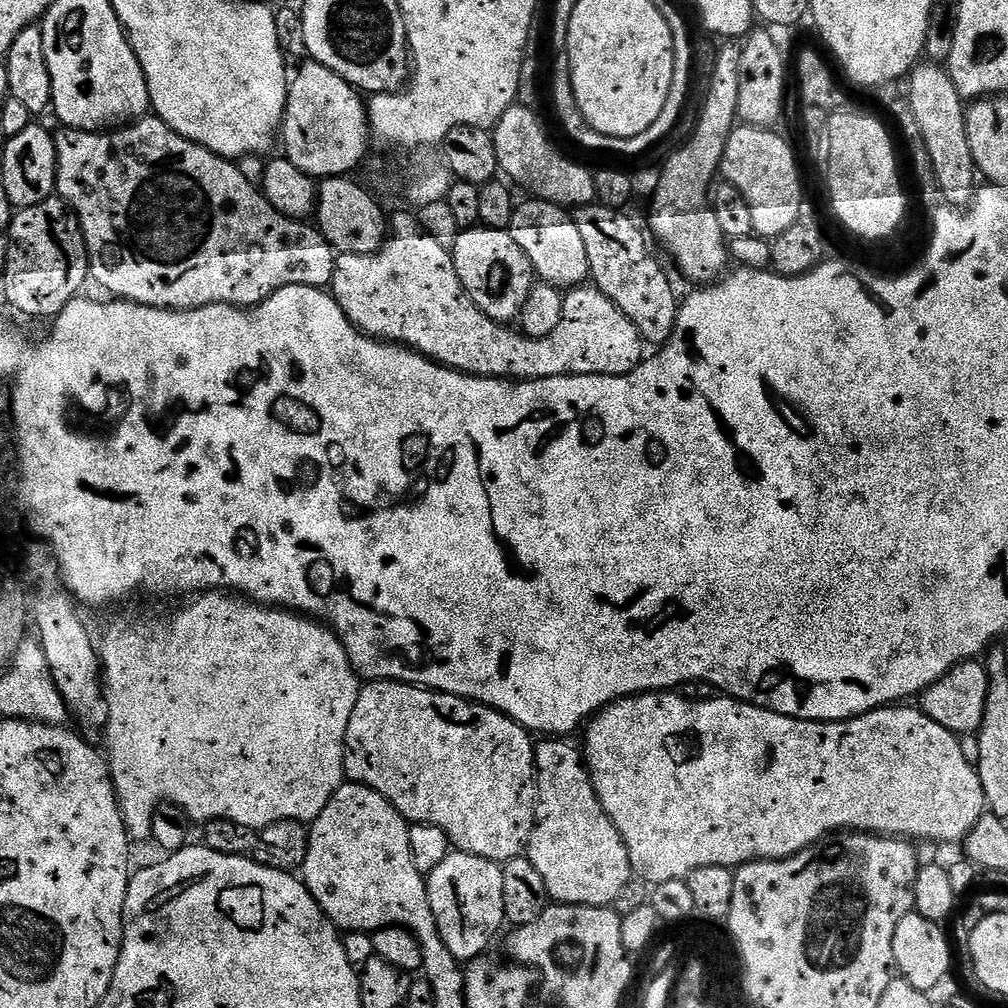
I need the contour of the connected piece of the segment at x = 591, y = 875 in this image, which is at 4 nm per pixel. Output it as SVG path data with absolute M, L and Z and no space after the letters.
M544 738L544 740L535 745L536 750L536 825L532 831L532 836L528 840L526 855L530 862L534 862L538 874L542 874L542 882L546 882L546 890L549 897L558 904L577 904L578 906L594 906L602 908L605 906L615 905L618 894L622 894L622 890L633 879L634 873L630 866L630 858L626 846L622 842L622 834L614 826L614 822L610 822L610 818L606 814L606 810L602 810L602 802L598 802L598 794L592 785L592 776L588 773L588 766L584 762L584 758L579 747L571 748L564 738Z

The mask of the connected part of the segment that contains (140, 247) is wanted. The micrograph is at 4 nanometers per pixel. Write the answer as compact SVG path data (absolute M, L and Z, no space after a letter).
M149 114L127 126L108 130L103 134L70 128L57 131L55 137L58 158L56 192L80 219L80 229L88 247L91 279L97 280L109 292L109 297L130 300L134 304L145 304L151 308L170 308L178 312L184 312L188 308L205 308L211 304L230 304L234 308L247 310L266 302L266 298L286 286L327 289L331 285L338 253L332 243L322 235L319 227L311 223L308 225L304 220L286 218L270 204L259 187L246 180L238 163L206 150L206 146L182 138L182 134L170 130L170 126L166 126L166 122L162 122L159 116Z

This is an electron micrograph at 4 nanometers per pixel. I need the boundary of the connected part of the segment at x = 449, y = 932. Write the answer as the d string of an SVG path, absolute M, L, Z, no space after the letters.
M455 850L449 851L446 859L438 866L434 866L434 870L427 873L427 886L430 898L430 907L434 912L434 917L437 918L438 932L441 935L441 940L446 944L448 950L459 962L471 962L473 960L479 960L485 955L484 952L492 944L492 939L500 932L500 927L505 927L506 921L504 919L504 907L502 906L502 867L501 865L495 864L492 860L486 858L478 858L474 854L466 854L465 852L458 852Z

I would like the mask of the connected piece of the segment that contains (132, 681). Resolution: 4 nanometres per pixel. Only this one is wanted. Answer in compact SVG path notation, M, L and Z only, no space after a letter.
M213 590L193 595L189 600L192 601L185 608L178 609L165 624L160 620L114 621L104 632L104 645L101 643L98 648L102 661L104 700L108 703L108 724L102 736L108 739L108 769L112 772L112 785L129 837L133 841L148 840L152 835L152 818L156 809L165 802L180 808L192 822L224 819L238 826L261 830L283 820L314 821L340 785L345 783L346 726L350 722L350 714L354 714L354 702L358 702L362 687L342 642L327 623L283 608L253 604L236 594Z

